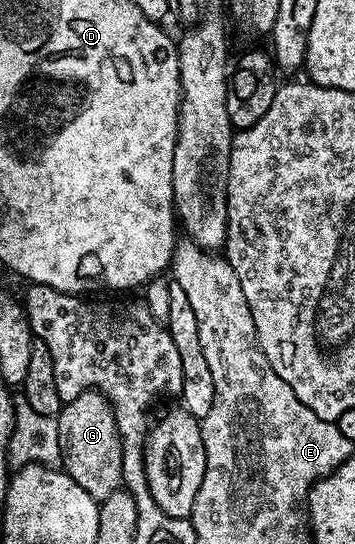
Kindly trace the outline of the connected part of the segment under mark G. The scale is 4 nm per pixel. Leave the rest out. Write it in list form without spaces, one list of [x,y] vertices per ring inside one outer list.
[[[86,391],[73,401],[63,404],[57,418],[57,437],[61,445],[62,470],[67,472],[89,497],[101,501],[109,497],[109,493],[120,490],[123,485],[123,443],[119,440],[119,430],[111,402],[100,391]]]

